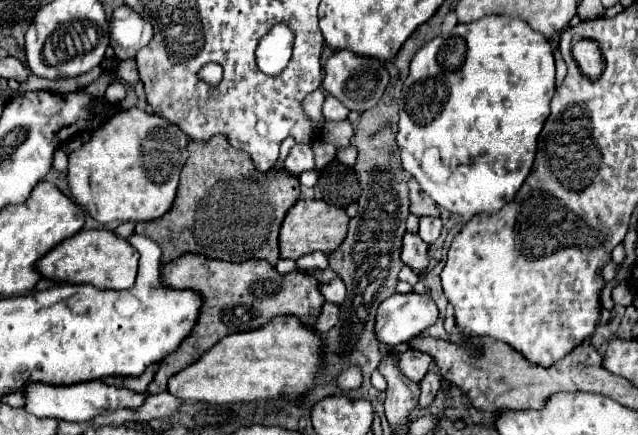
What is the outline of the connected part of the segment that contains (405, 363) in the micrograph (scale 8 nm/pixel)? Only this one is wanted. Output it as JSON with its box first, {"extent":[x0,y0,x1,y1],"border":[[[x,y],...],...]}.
{"extent":[399,350,433,382],"border":[[[407,350],[403,354],[399,354],[399,370],[413,382],[419,382],[433,366],[433,358],[429,358],[429,354],[425,352],[417,352],[417,350]]]}

